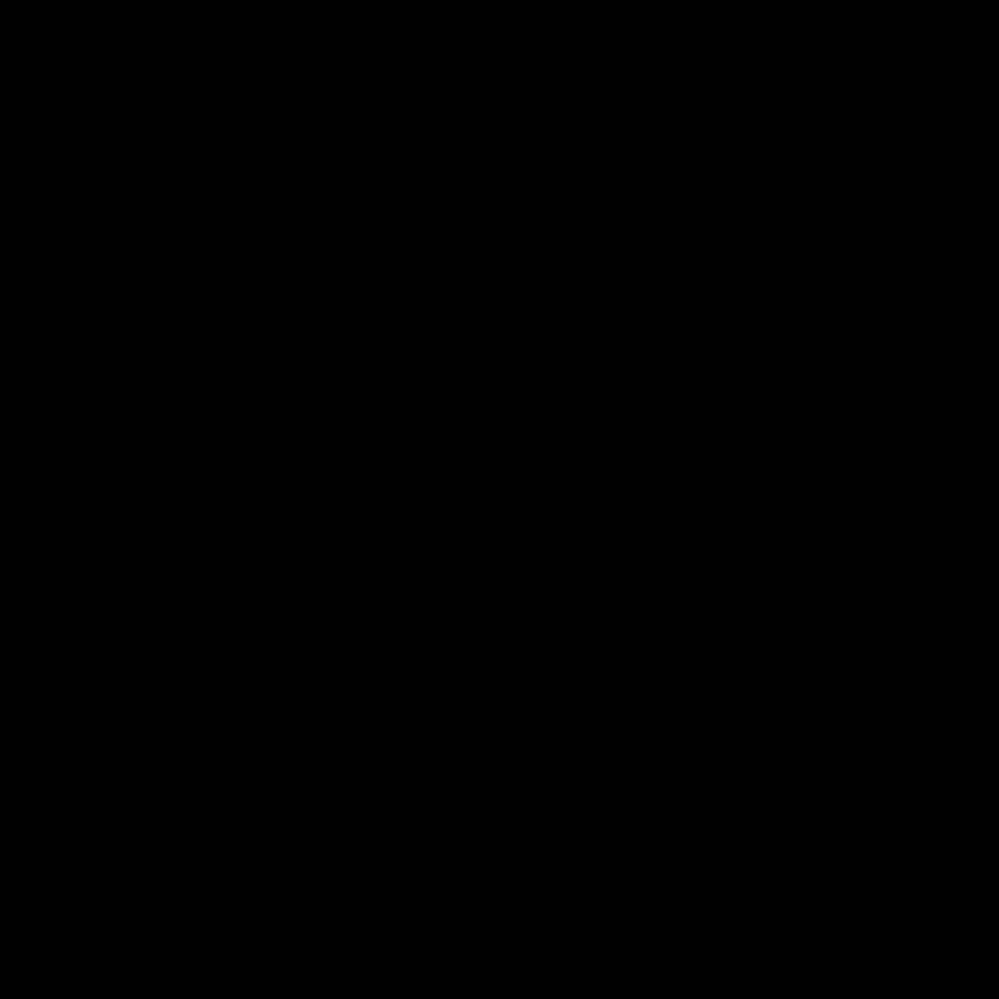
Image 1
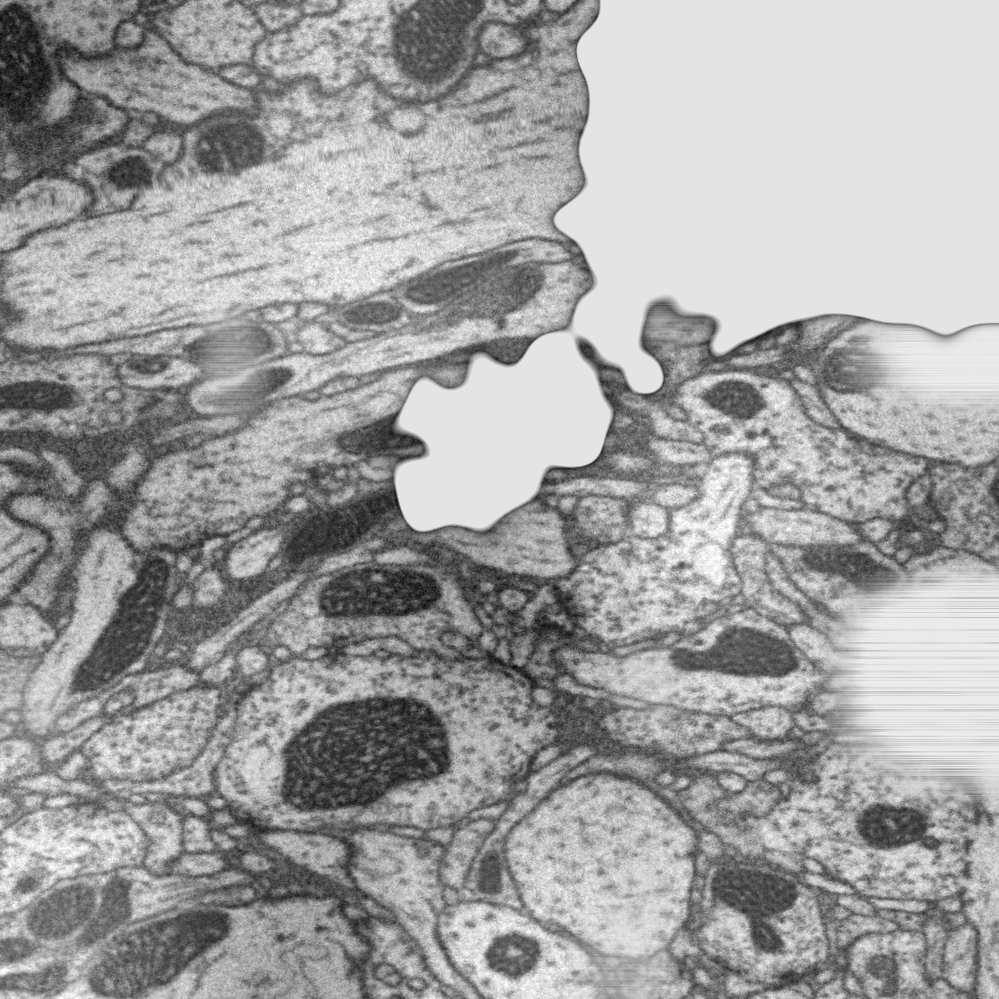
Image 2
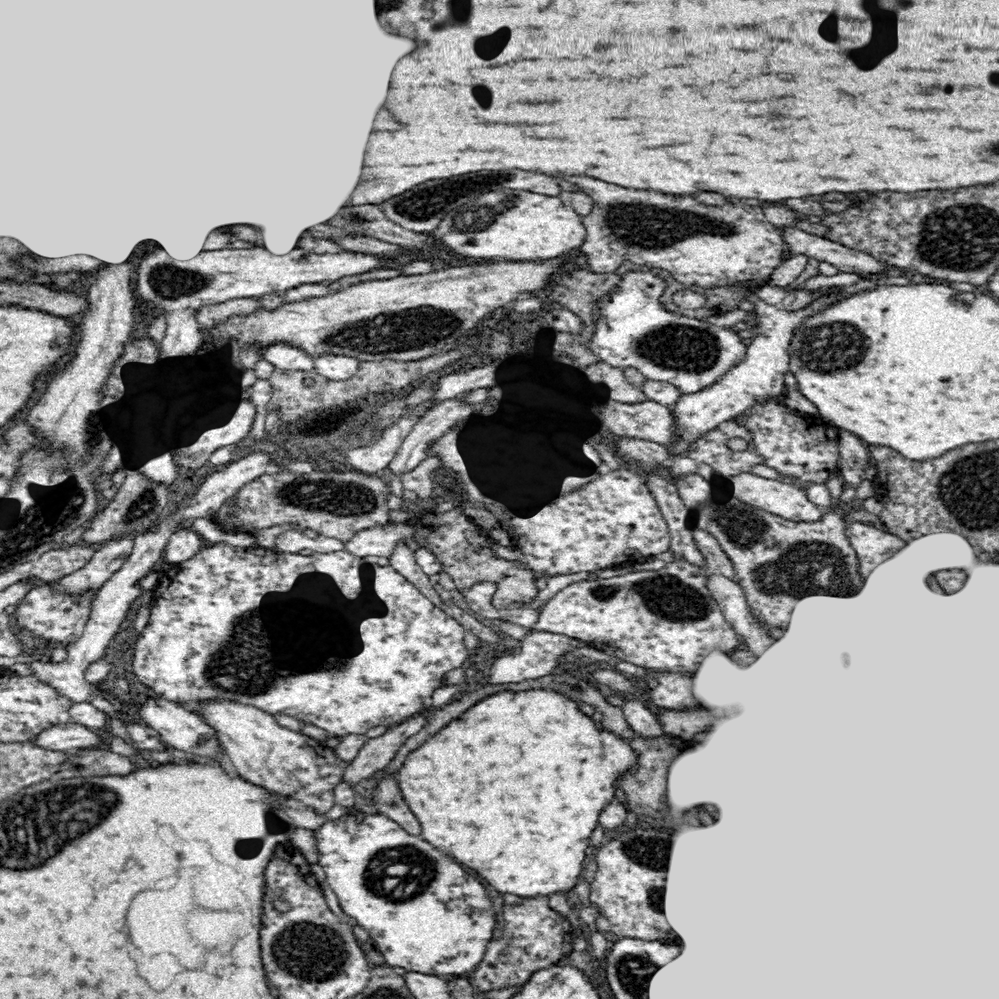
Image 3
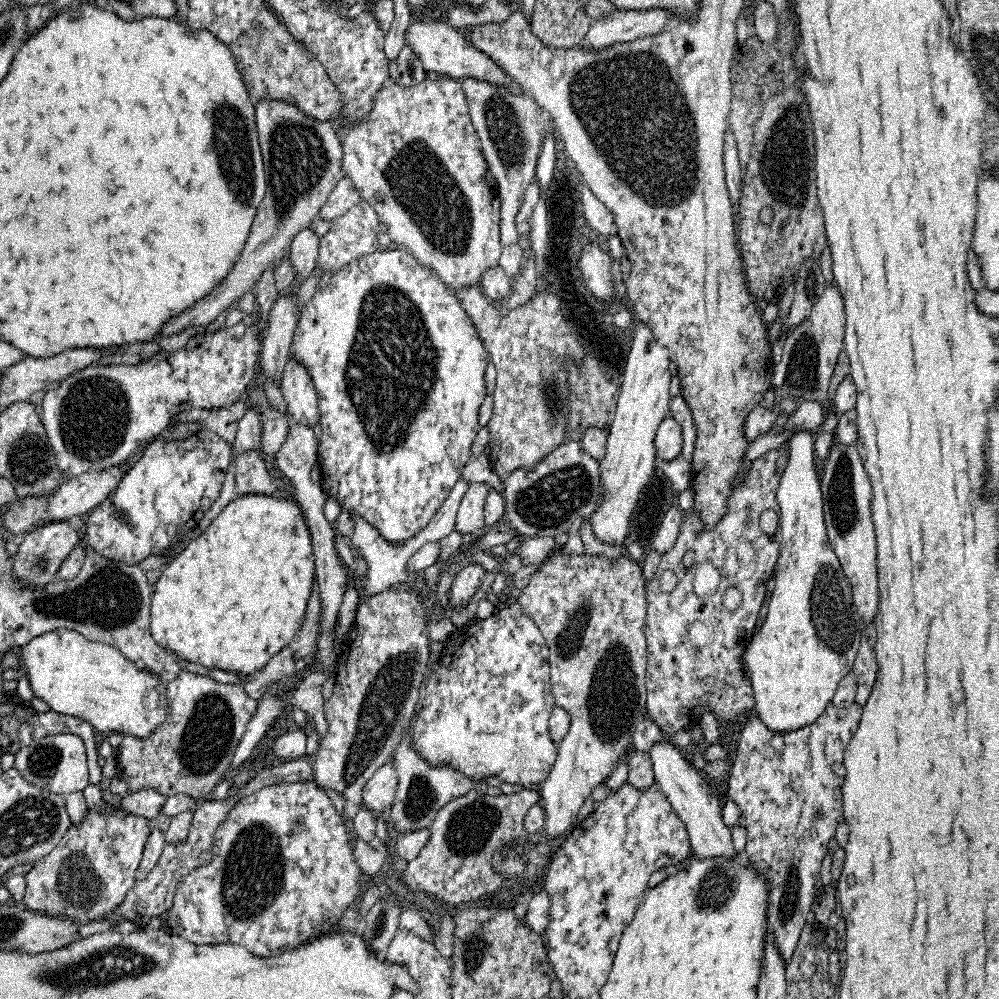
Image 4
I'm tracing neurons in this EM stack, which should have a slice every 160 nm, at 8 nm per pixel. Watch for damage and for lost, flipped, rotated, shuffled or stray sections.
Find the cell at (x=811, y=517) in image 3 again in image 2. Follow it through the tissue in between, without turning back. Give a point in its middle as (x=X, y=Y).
(x=796, y=528)

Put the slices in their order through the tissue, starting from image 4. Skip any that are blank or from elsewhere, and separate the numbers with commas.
4, 2, 3

